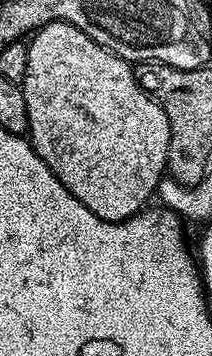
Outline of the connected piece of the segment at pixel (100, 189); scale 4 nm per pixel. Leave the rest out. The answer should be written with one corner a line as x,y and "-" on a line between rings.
55,21
33,32
26,47
26,68
20,86
24,93
24,105
28,105
30,146
42,158
44,165
48,165
50,172
64,185
64,189
68,189
68,193
72,193
72,197
76,197
76,201
80,201
88,210
96,213
96,217
100,217
104,221
122,223
143,210
149,204
146,202
150,198
152,200
155,198
158,183
167,174
166,162
168,161
168,145
170,144
170,126
168,125
168,117
158,100
154,98
151,92
138,86
138,78
134,76
134,67
127,60
121,59
116,53
112,53
106,47
92,41
88,37
88,33
76,29
76,25

